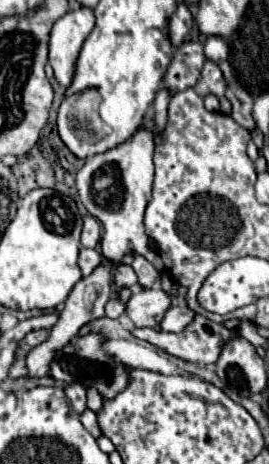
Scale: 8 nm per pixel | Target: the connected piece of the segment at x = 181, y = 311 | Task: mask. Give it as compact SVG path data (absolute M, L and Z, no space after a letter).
M172 306L166 312L160 328L164 332L182 332L182 328L186 328L194 320L194 316L196 314L188 306Z

